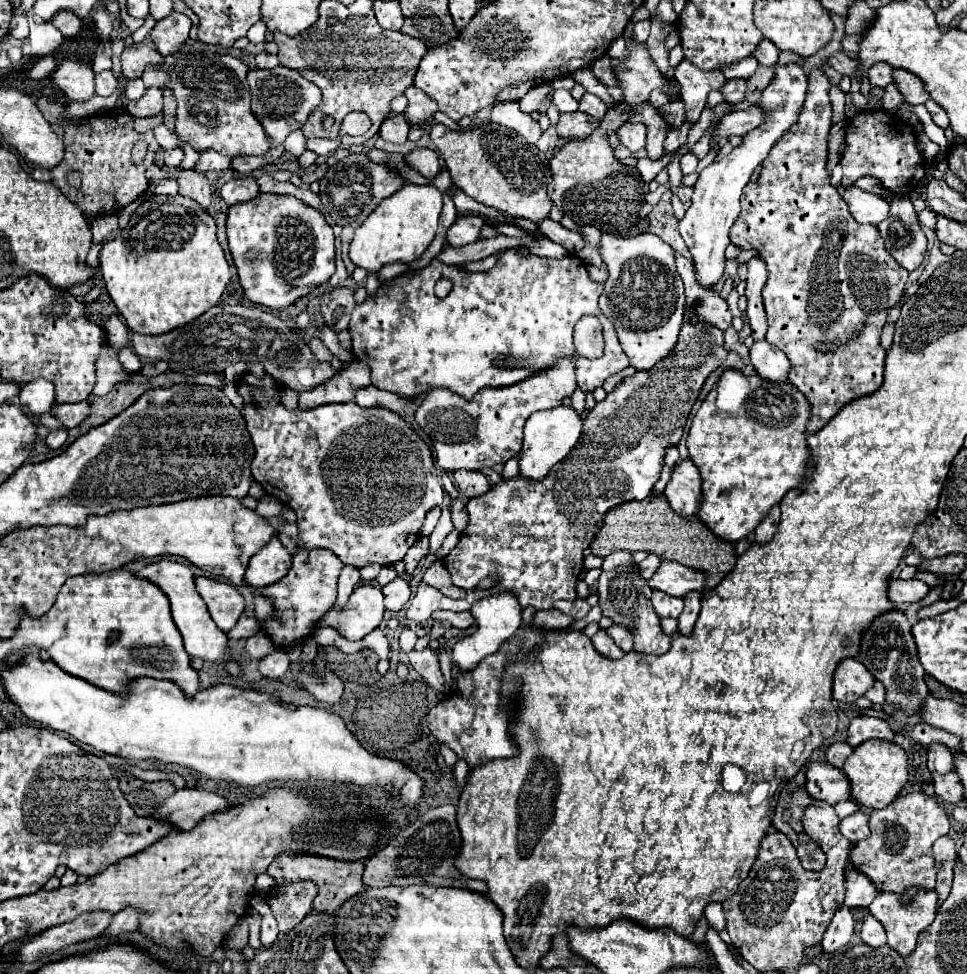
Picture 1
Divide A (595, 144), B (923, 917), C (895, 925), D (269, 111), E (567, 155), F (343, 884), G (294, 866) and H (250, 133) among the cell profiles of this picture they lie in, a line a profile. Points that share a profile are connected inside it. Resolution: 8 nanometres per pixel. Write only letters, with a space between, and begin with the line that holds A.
A E
B C
D
F G
H

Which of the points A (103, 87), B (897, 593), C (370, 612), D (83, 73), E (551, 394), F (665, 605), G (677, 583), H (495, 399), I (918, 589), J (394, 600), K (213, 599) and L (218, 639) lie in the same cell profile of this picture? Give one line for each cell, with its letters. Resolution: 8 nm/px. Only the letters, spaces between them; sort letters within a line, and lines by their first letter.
A
B I
C
D
E H
F
G
J
K
L

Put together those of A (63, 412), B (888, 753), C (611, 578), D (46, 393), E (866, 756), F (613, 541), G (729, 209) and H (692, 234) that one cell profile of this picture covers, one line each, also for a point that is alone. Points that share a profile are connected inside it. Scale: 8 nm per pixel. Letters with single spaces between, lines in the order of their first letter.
A
B E
C
D
F
G H

